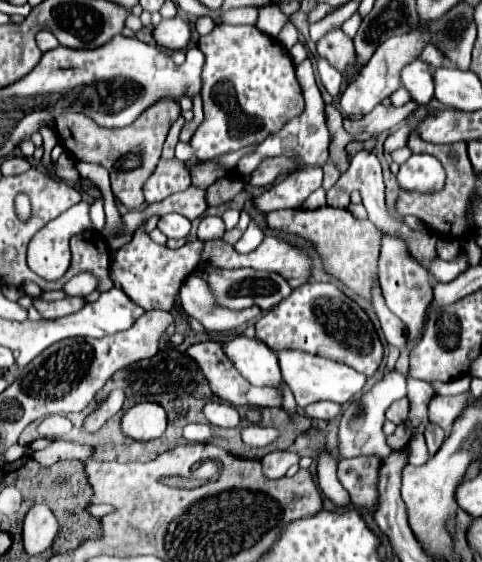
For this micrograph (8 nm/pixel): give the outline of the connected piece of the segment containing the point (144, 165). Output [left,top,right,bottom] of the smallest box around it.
[56,99,180,209]

